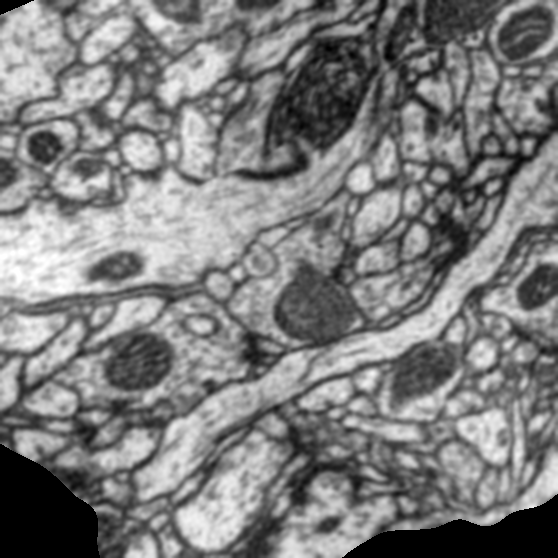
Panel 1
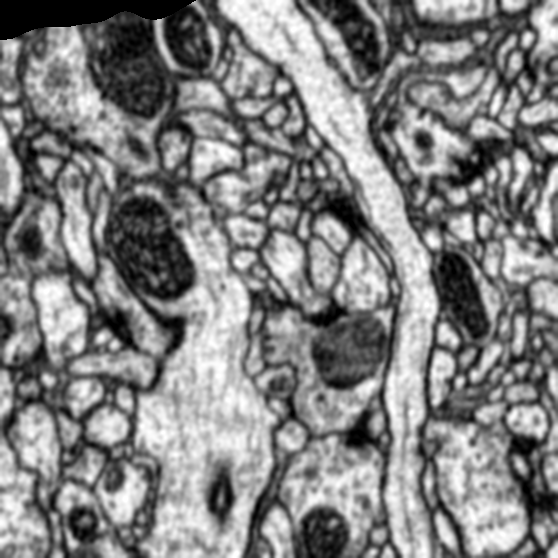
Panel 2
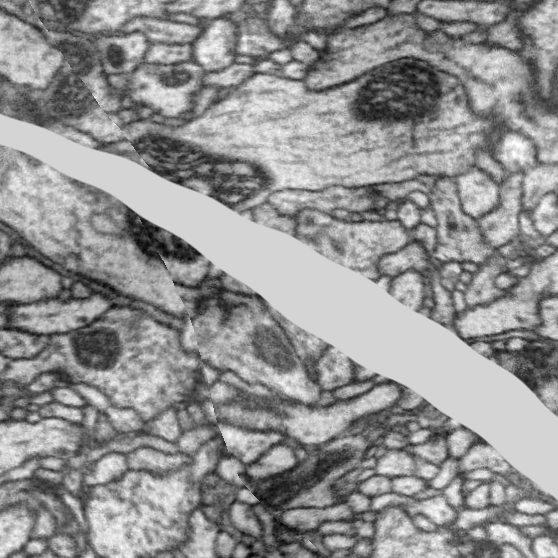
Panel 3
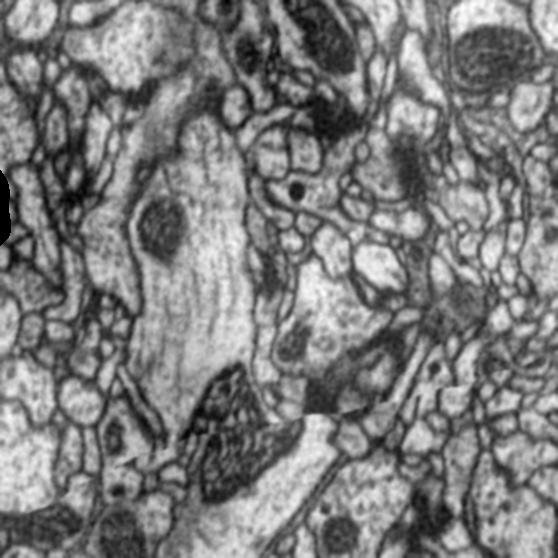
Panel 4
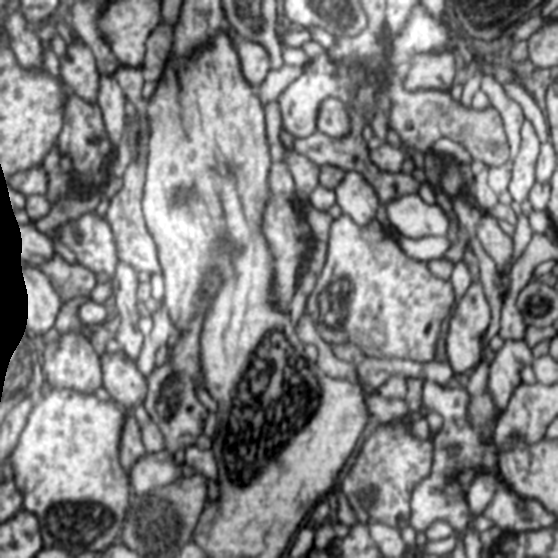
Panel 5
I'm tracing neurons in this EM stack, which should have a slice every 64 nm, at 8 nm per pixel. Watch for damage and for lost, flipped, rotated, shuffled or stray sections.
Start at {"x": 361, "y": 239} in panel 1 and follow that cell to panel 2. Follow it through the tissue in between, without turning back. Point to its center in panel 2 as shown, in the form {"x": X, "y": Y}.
{"x": 286, "y": 257}

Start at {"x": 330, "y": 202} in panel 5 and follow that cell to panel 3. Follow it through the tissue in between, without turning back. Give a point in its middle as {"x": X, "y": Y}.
{"x": 408, "y": 215}

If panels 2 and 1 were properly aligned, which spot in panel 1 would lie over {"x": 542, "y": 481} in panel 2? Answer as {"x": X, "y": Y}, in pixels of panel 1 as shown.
{"x": 276, "y": 538}

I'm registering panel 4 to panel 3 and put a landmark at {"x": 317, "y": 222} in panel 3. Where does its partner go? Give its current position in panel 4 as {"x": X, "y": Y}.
{"x": 290, "y": 340}

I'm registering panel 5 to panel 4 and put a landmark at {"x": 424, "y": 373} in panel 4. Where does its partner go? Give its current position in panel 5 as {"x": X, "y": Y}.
{"x": 465, "y": 314}

